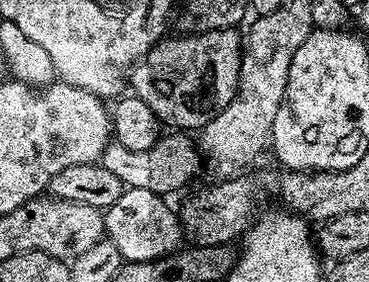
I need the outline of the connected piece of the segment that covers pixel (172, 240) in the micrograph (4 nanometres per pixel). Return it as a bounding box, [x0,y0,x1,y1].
[105,187,181,261]

